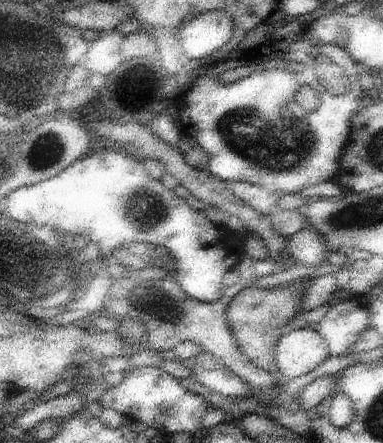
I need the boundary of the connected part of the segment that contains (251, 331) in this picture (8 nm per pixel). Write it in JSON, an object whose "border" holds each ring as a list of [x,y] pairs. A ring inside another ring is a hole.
{"border":[[[300,278],[277,288],[245,288],[231,300],[227,308],[227,320],[235,340],[239,342],[239,348],[243,350],[243,356],[247,356],[247,360],[251,360],[252,364],[269,372],[276,382],[283,378],[275,358],[278,343],[288,328],[287,324],[299,314],[305,293],[311,285],[310,280]]]}

